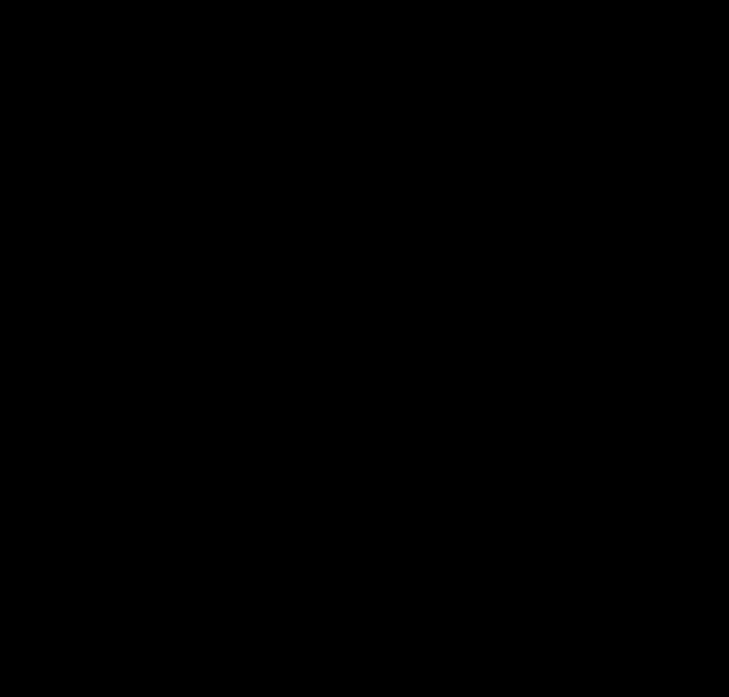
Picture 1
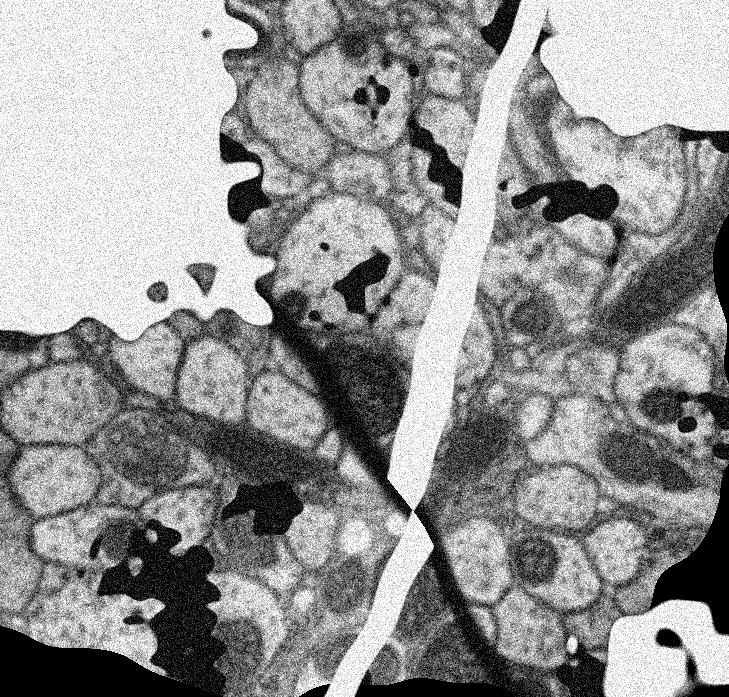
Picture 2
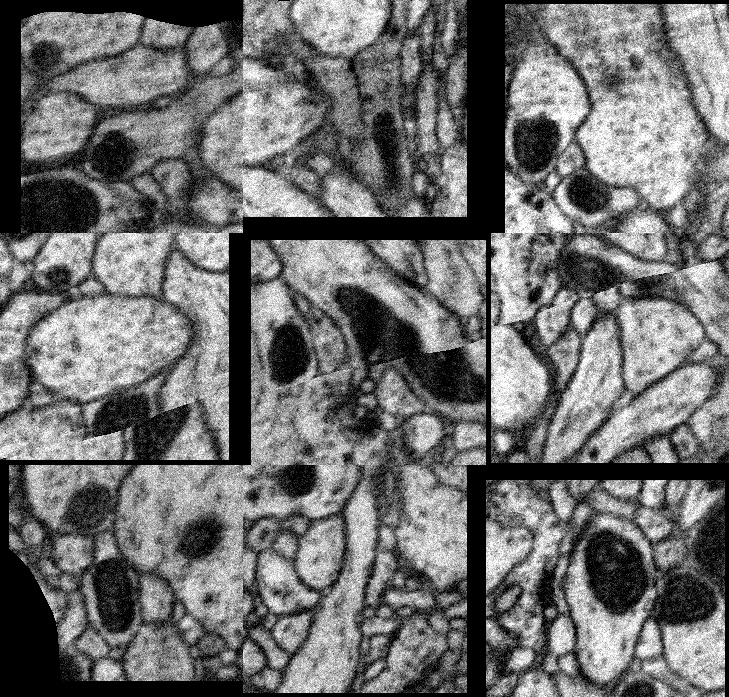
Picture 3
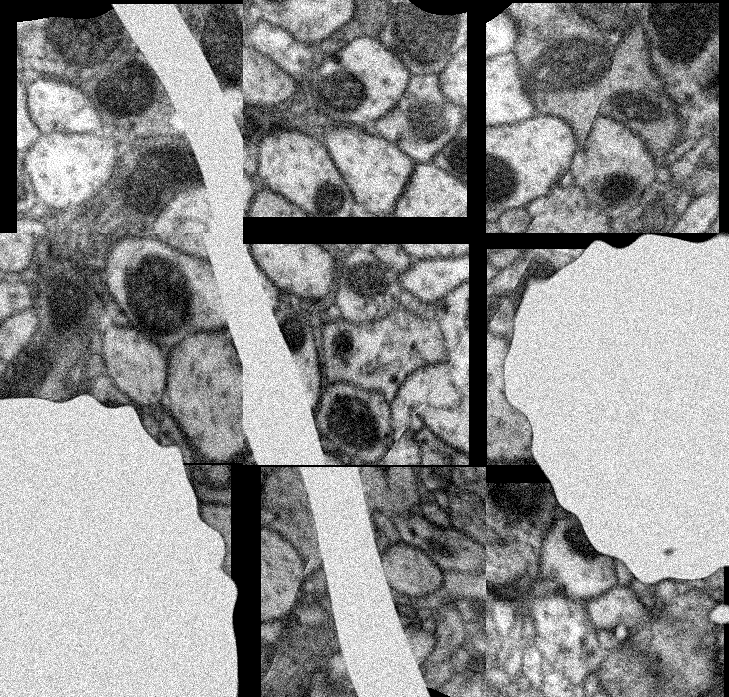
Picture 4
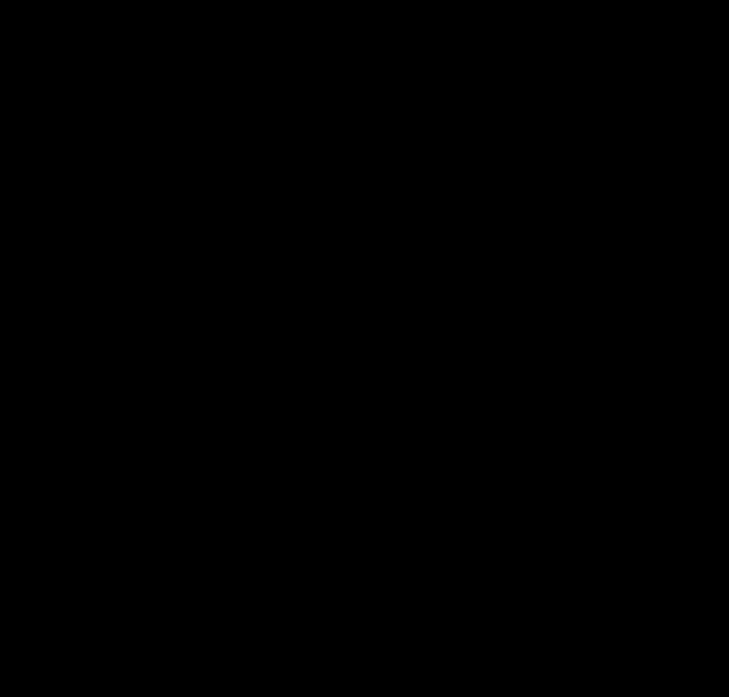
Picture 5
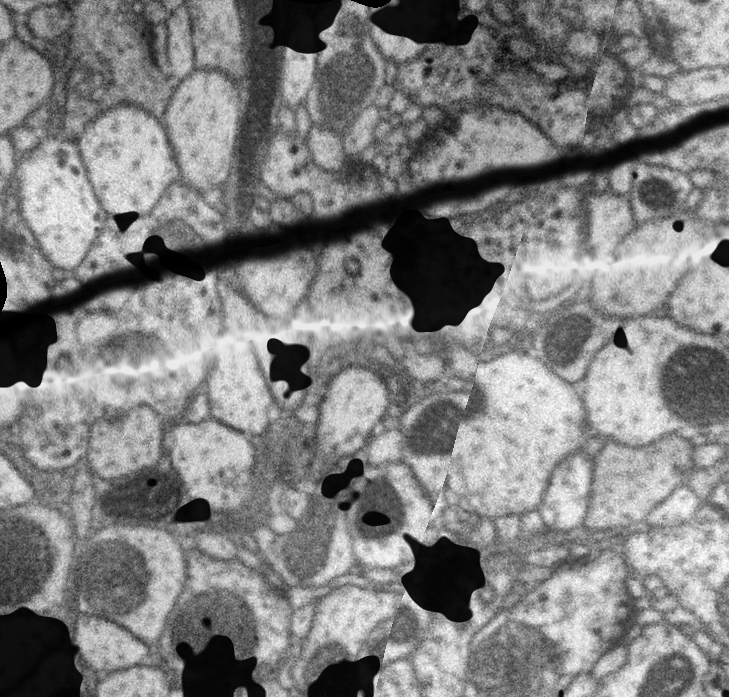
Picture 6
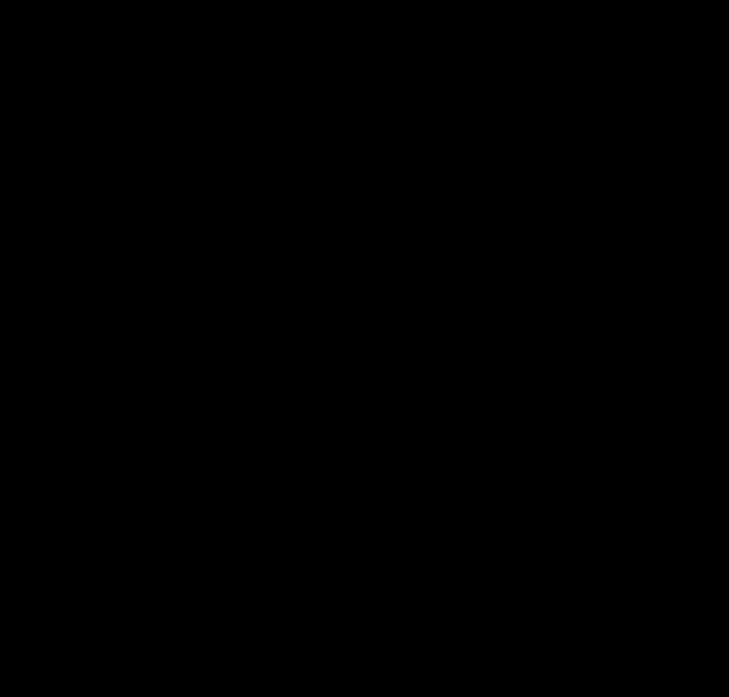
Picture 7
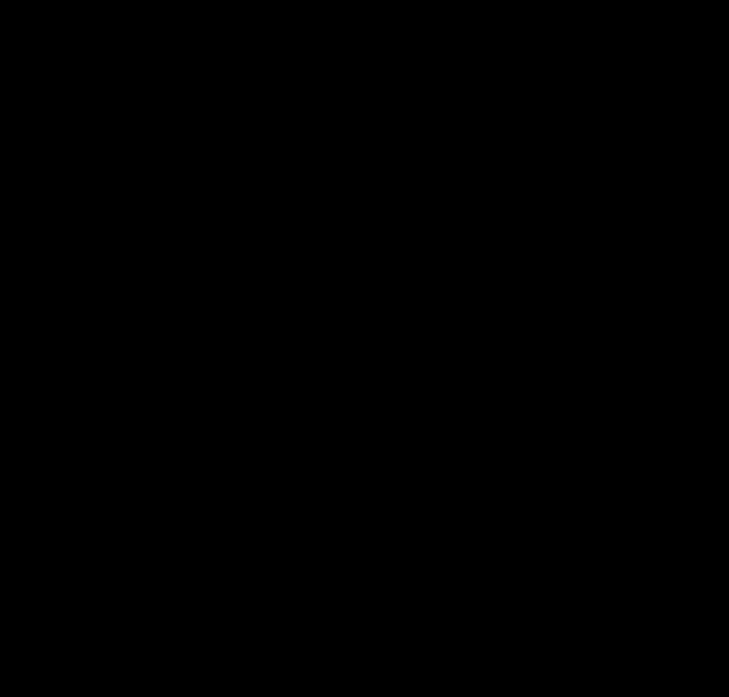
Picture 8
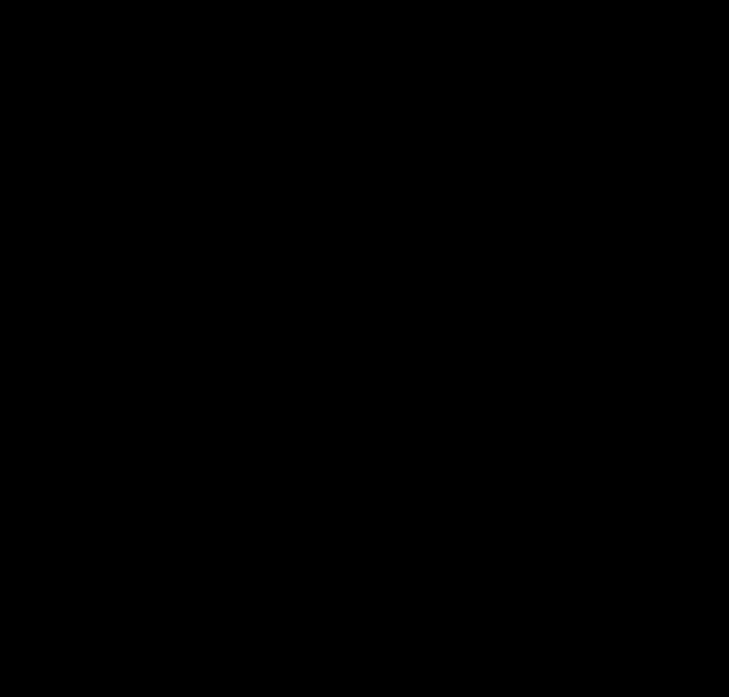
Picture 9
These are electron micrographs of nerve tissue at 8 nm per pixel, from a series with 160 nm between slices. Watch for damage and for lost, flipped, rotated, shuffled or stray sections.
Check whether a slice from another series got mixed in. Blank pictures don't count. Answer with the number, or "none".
3

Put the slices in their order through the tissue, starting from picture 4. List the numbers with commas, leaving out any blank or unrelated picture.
4, 2, 6

